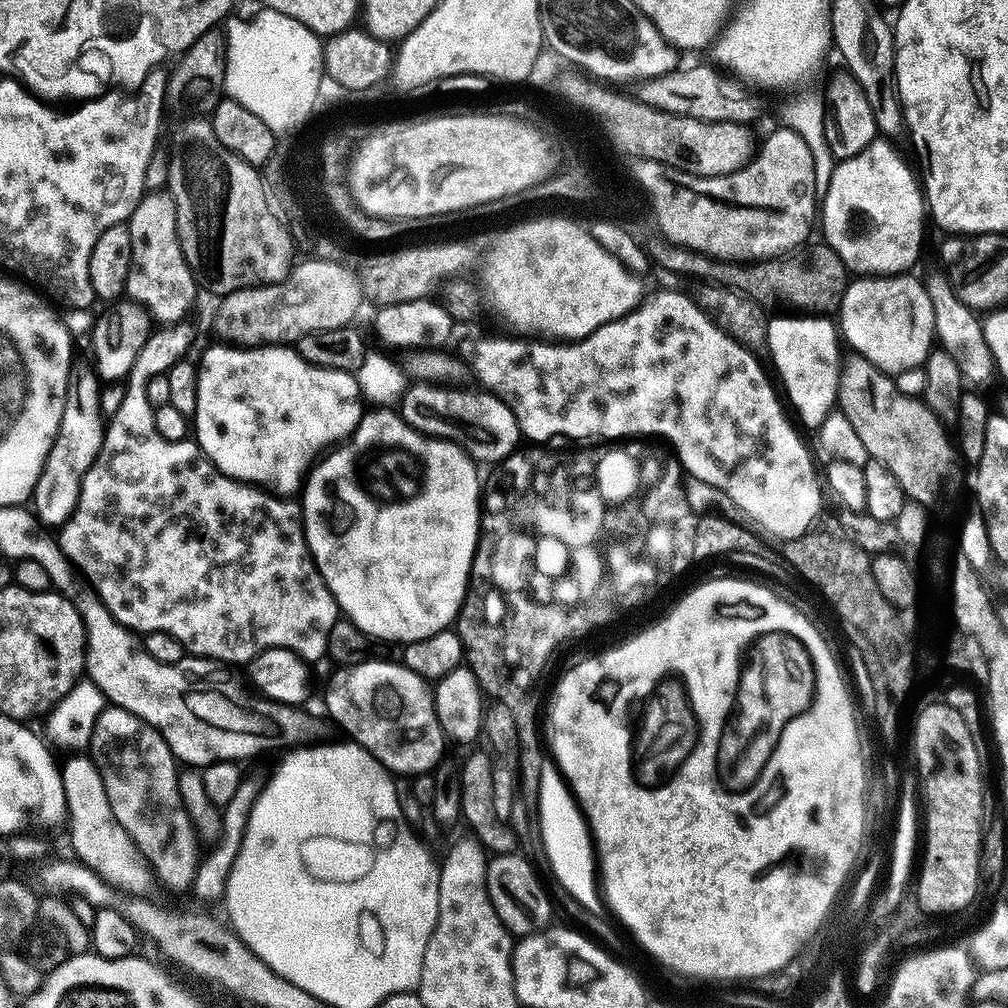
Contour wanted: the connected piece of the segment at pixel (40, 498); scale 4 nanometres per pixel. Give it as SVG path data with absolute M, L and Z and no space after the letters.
M95 367L75 369L74 387L64 407L60 433L56 436L54 446L46 460L46 466L36 483L34 512L41 525L62 526L76 509L86 474L98 458L100 447L104 442L106 412L100 408L101 391L102 380L97 375Z

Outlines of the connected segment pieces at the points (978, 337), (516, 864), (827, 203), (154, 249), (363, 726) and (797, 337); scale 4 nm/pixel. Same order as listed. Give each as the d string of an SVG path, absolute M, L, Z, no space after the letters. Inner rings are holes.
M943 271L936 272L933 276L923 277L922 283L928 291L930 306L934 306L934 322L936 323L936 340L939 347L954 362L958 362L958 370L969 385L980 386L988 375L993 375L994 361L990 350L984 341L984 325L981 317L973 309L968 308L952 288L951 279ZM941 272L941 273L940 273ZM977 316L977 317L976 317Z
M519 851L507 852L501 856L493 855L488 862L486 886L490 894L490 902L494 902L494 910L498 918L508 927L513 937L532 936L535 932L543 932L553 923L552 904L544 893L544 884L536 877L532 864Z
M883 138L873 140L870 146L866 146L858 154L854 154L850 158L839 161L832 169L832 177L830 178L830 186L826 190L826 194L822 197L822 224L824 220L824 236L823 239L838 254L838 258L842 258L842 262L847 266L849 273L863 274L869 276L894 276L904 274L909 271L908 268L920 256L920 247L924 244L924 216L926 220L926 197L922 191L921 181L914 173L908 169L908 164L902 157L896 153L897 145Z
M148 190L136 203L136 208L126 221L130 234L130 248L132 250L132 265L128 275L127 295L133 301L148 308L153 319L161 325L179 323L192 308L196 300L198 281L192 275L192 267L186 262L182 254L182 246L178 238L178 214L176 203L171 192L167 190Z
M365 658L354 664L337 667L335 671L328 684L324 704L328 707L329 718L356 743L353 745L370 753L383 768L397 777L415 778L431 773L432 767L443 758L444 744L446 745L446 737L438 722L432 697L433 685L414 674L414 670L402 662L391 664L388 660Z
M776 314L769 319L768 356L780 375L779 387L782 392L784 387L783 395L786 400L788 395L787 403L790 408L792 403L791 411L794 416L796 411L797 416L795 419L809 430L819 428L820 423L837 407L836 390L842 363L839 343L838 328L831 319L807 314Z

